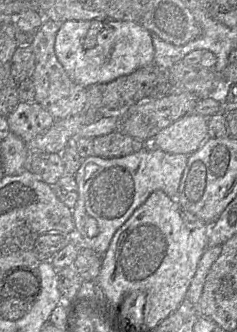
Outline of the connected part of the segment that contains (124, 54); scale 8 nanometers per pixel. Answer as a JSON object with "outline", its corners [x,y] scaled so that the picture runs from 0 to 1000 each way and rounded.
{"outline":[[[283,60],[249,75],[228,154],[291,232],[350,262],[468,247],[650,193],[637,99],[557,63]]]}

